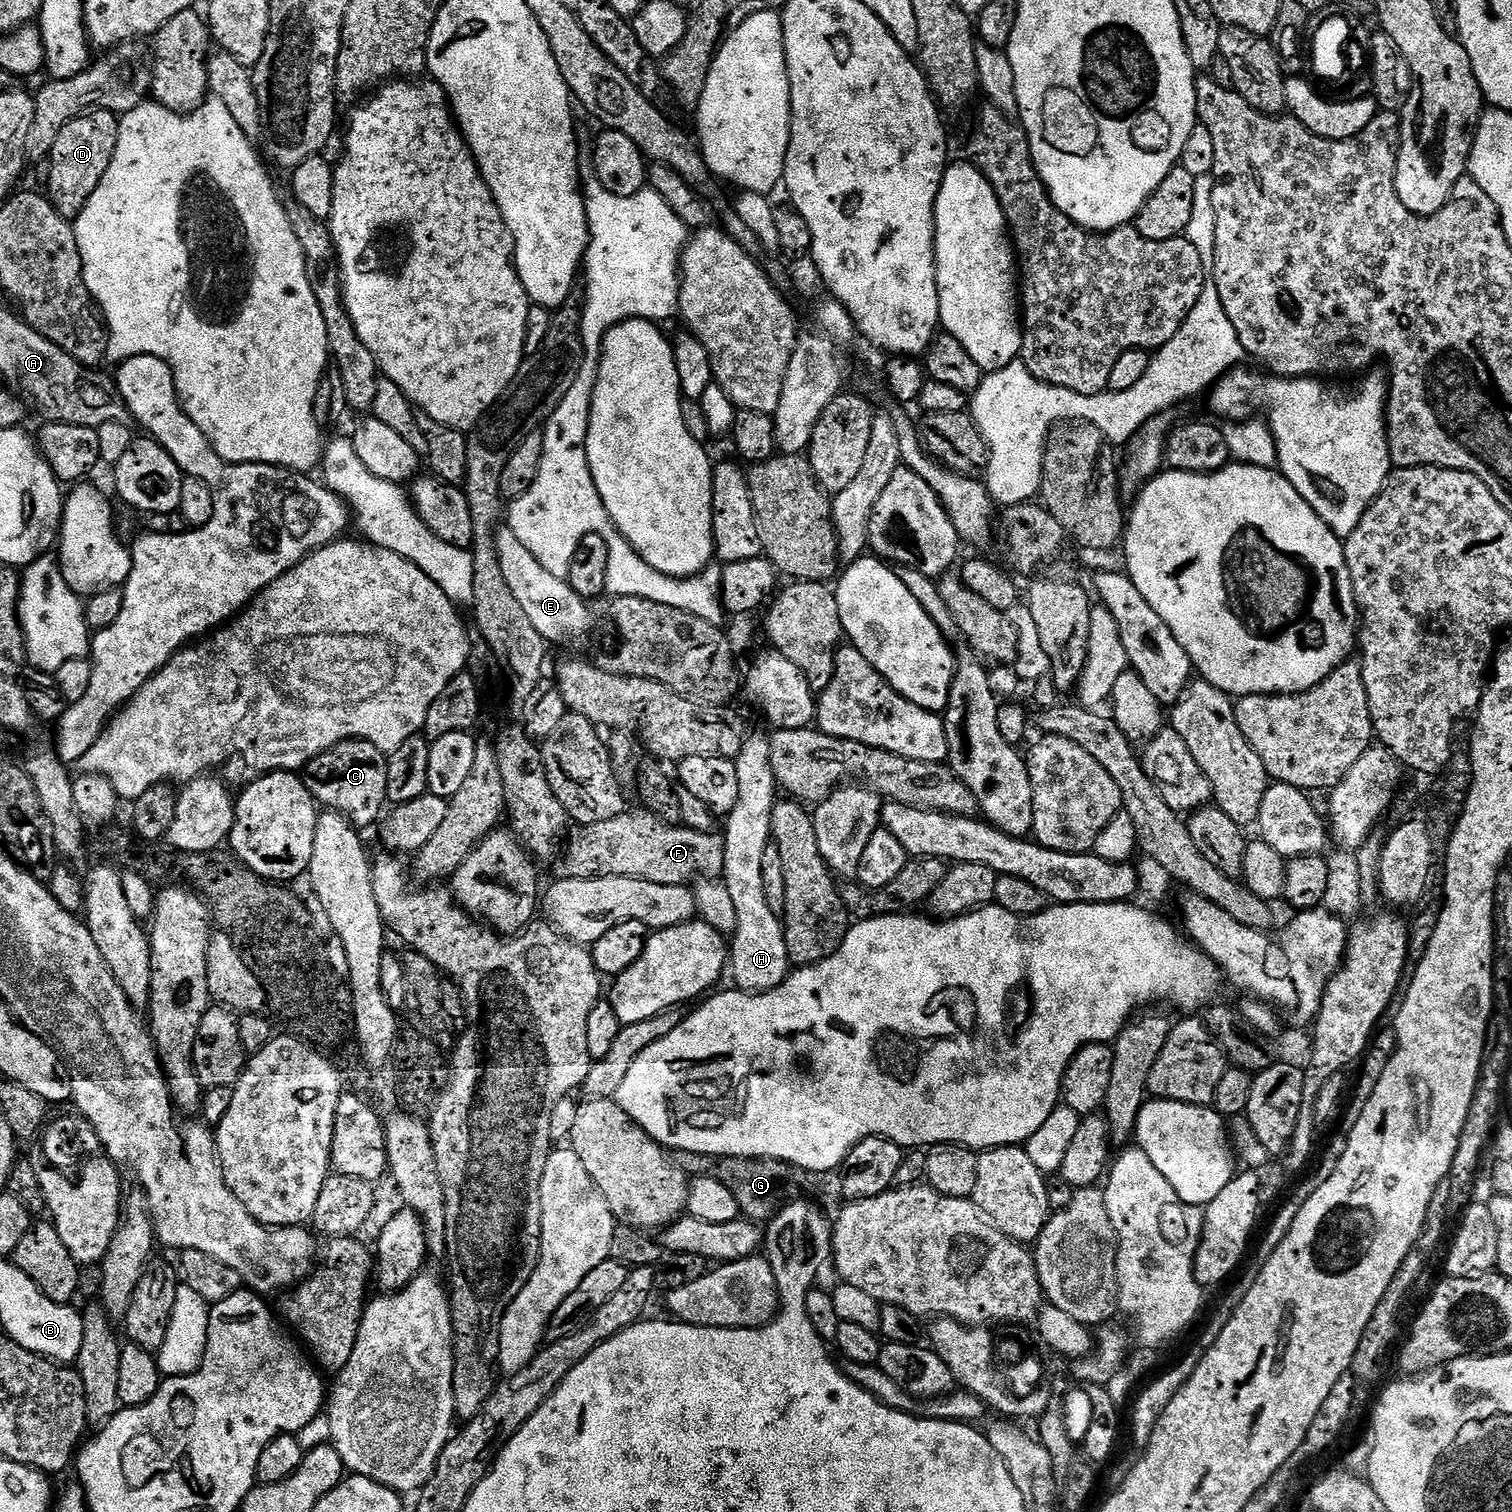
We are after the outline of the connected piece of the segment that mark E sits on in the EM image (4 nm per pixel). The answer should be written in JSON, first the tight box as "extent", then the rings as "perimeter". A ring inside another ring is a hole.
{"extent":[496,526,594,643],"perimeter":[[[507,526],[501,527],[496,533],[496,546],[502,573],[513,595],[527,613],[531,623],[543,636],[547,643],[562,640],[578,640],[584,637],[594,624],[594,616],[587,601],[568,584],[567,580],[555,578],[522,542],[518,542],[518,534]]]}

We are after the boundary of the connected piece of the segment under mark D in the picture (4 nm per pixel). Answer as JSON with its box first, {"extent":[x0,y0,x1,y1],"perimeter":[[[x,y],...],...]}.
{"extent":[46,108,120,221],"perimeter":[[[98,108],[62,126],[62,130],[53,139],[50,163],[47,165],[46,195],[54,210],[58,210],[58,214],[67,220],[75,221],[82,214],[86,202],[90,202],[90,194],[98,190],[98,182],[102,182],[102,174],[106,174],[110,166],[110,158],[114,158],[119,129],[120,116]]]}

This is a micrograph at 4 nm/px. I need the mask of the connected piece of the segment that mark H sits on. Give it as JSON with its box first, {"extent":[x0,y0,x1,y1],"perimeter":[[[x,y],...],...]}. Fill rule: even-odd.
{"extent":[722,735,790,992],"perimeter":[[[749,735],[744,741],[740,755],[734,761],[738,770],[738,802],[734,802],[734,810],[726,813],[728,820],[722,829],[724,838],[724,875],[722,877],[726,890],[730,890],[730,899],[734,902],[736,930],[730,936],[730,976],[741,992],[769,992],[780,987],[780,983],[788,977],[790,961],[786,950],[786,938],[781,917],[770,910],[766,902],[766,886],[762,883],[762,857],[770,847],[772,839],[772,808],[778,803],[778,785],[772,773],[770,762],[770,739],[767,735]]]}

